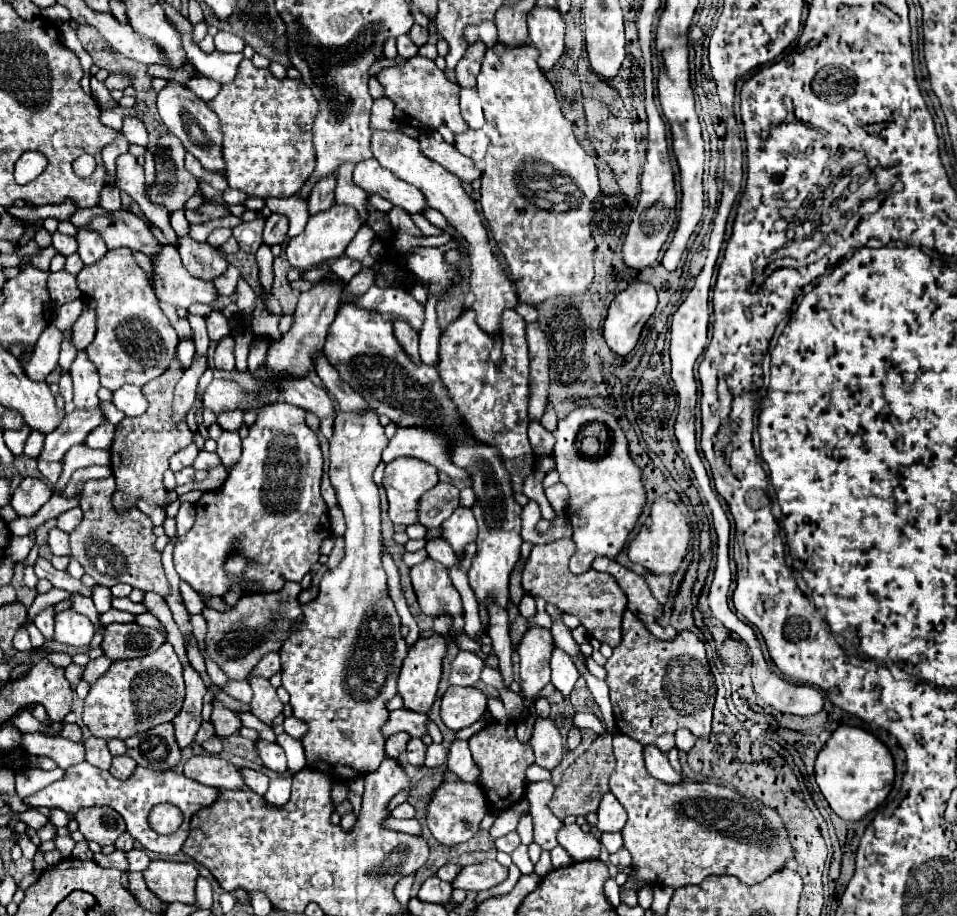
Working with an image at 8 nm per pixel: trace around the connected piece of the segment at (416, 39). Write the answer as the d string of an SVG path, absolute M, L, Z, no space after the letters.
M414 24L412 30L410 30L410 38L412 38L412 42L416 46L422 46L422 44L428 42L428 30L422 28L422 26L418 26L418 24Z

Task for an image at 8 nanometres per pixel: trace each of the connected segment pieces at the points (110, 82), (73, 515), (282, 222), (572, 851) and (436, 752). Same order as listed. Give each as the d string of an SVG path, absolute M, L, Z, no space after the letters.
M110 74L104 84L108 90L124 90L126 86L130 86L130 78L126 74Z
M76 506L58 516L58 528L64 532L72 532L80 524L80 520L82 520L82 510L80 510L80 506Z
M270 214L266 218L264 242L268 246L282 244L286 240L286 232L288 232L288 216L284 216L284 214Z
M578 824L564 826L558 832L558 844L568 850L568 854L576 860L594 860L600 854L600 840L594 834L586 834L580 830Z
M430 744L428 748L426 748L426 762L424 762L424 766L428 766L428 768L438 768L438 766L442 766L446 762L446 748L442 746L442 744Z

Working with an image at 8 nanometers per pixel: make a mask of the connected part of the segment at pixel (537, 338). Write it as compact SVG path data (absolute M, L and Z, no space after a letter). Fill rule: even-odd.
M538 322L526 324L530 352L530 422L540 420L548 404L548 342Z

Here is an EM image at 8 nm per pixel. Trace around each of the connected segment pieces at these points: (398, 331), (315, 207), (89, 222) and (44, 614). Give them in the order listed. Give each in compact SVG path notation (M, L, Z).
M398 318L394 322L394 336L400 342L402 350L408 352L408 358L412 358L412 362L420 364L422 360L420 360L420 354L418 354L418 332L412 326L408 326L402 318Z
M336 176L324 178L314 186L314 190L308 198L310 216L314 216L316 212L324 212L324 210L334 206L334 186L336 186Z
M94 206L92 210L82 208L72 216L72 222L76 228L96 230L110 250L130 248L148 256L154 256L160 250L160 244L152 236L146 220L128 210L108 212L100 206Z
M48 606L44 608L36 618L34 618L34 626L42 632L42 636L46 638L46 642L50 642L54 638L54 608Z

